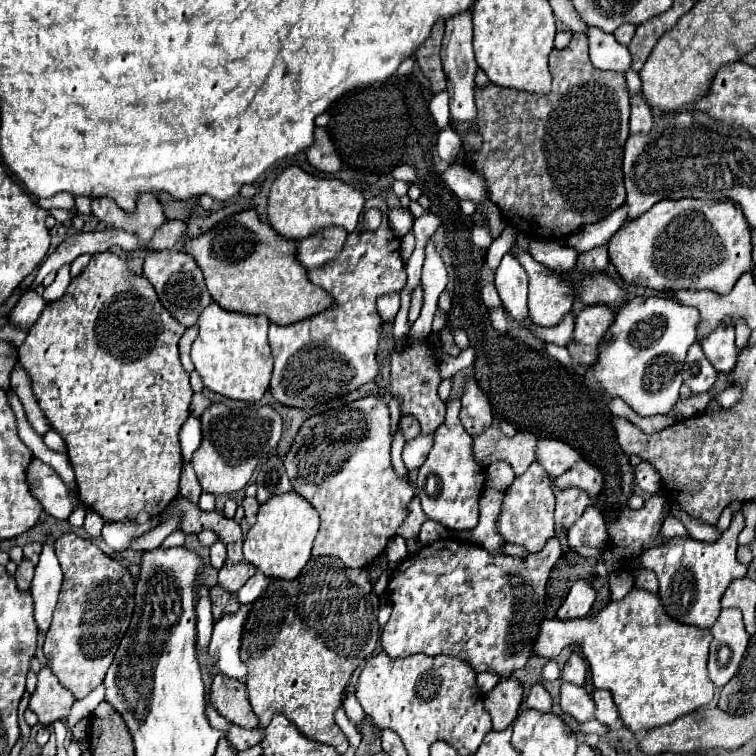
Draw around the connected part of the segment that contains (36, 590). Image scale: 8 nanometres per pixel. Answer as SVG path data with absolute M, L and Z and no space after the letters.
M48 537L44 541L44 549L36 565L36 573L30 587L32 601L34 601L34 619L40 633L46 633L50 627L60 585L62 585L62 569L54 553L54 539Z

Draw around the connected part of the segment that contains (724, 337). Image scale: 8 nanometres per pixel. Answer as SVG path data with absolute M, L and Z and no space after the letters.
M718 327L700 345L716 371L728 373L736 367L738 347L734 343L734 327Z

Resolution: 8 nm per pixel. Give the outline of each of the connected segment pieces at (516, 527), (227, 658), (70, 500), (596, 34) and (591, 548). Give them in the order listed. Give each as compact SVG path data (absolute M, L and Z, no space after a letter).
M534 461L528 471L516 477L506 489L496 529L508 543L522 545L528 553L538 553L554 535L554 509L555 496L550 487L550 475L546 475L546 471Z
M252 603L240 605L236 613L226 613L214 621L212 641L208 645L210 661L220 669L222 675L246 681L246 665L240 661L240 641L246 625L246 617L252 609Z
M32 459L28 467L28 483L32 495L42 503L44 511L56 519L68 519L70 513L82 505L78 497L70 497L70 489L60 475L38 459Z
M598 27L586 29L588 37L588 49L590 49L590 61L598 69L610 69L618 73L626 73L630 69L630 53L626 47L616 43L614 35L604 33Z
M588 507L586 513L570 525L568 543L582 557L598 557L608 549L606 523L596 507Z

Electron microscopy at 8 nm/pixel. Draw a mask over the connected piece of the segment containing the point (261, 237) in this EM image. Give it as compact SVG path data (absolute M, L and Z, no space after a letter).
M246 209L236 215L230 215L228 219L222 219L220 223L216 223L212 229L202 233L200 237L188 237L184 251L188 255L192 255L198 263L198 267L202 269L202 275L204 275L204 281L206 281L206 287L208 287L212 299L228 311L248 313L248 315L264 313L264 315L268 315L270 323L290 325L294 321L308 319L308 317L318 315L320 311L326 311L328 307L332 307L330 295L306 279L306 269L298 263L298 259L294 255L296 241L288 241L288 239L280 237L270 225L266 225L258 219L254 209Z

